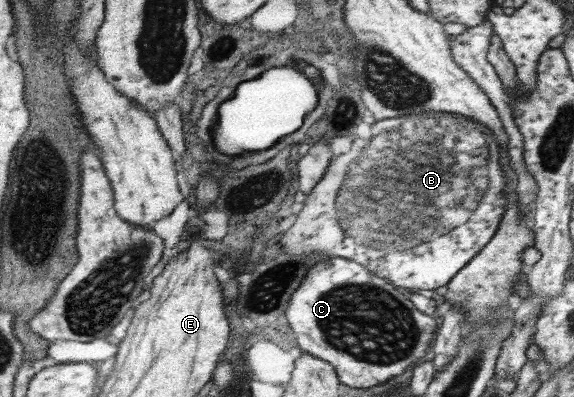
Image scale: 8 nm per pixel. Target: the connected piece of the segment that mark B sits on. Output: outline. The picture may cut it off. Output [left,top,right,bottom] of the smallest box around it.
[278,113,508,293]

